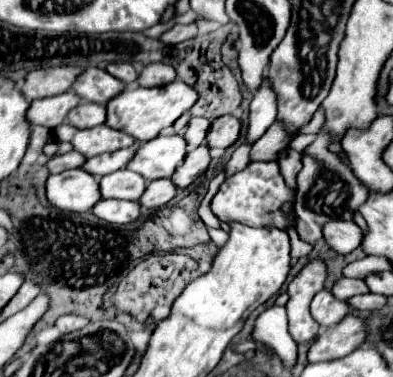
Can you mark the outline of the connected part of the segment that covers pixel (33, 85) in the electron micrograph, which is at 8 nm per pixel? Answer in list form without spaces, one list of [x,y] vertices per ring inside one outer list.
[[[55,66],[55,68],[39,68],[27,74],[21,92],[25,98],[45,98],[43,94],[63,94],[71,88],[75,78],[83,72],[79,66]]]

